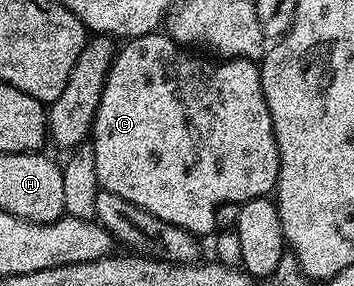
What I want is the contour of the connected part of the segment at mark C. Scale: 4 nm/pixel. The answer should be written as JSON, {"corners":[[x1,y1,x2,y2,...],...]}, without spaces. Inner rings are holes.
{"corners":[[164,32,148,33,142,37,131,37,124,42,125,45,116,50,113,66,105,80,105,90,99,103,97,118,93,124,91,140,95,151,95,171,97,184,106,193,123,195,131,203,135,203,143,211,155,215,161,221,171,223,180,229,194,235,201,233,212,234,217,229,215,211,218,205,236,201,244,203,253,201,257,197,264,197,277,188,279,175,279,147,275,143,271,111,267,107,267,99,263,95,261,71,257,61,247,61,244,57,232,59,206,59,193,51,186,51,177,42,171,40]]}

